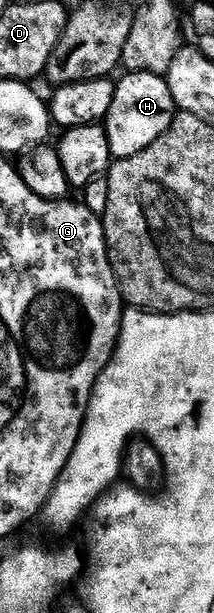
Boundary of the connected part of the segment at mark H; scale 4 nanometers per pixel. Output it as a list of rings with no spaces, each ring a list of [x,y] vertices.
[[[126,73],[123,76],[123,81],[120,80],[115,84],[114,87],[114,98],[112,99],[112,107],[110,108],[110,114],[104,118],[104,128],[106,134],[108,135],[108,139],[110,140],[110,151],[111,154],[115,158],[121,159],[123,157],[131,157],[132,155],[136,155],[140,151],[144,151],[152,144],[156,139],[160,139],[164,134],[169,133],[170,125],[173,124],[174,118],[176,116],[176,106],[174,100],[172,99],[172,91],[168,87],[168,83],[166,82],[165,76],[156,74],[156,73]]]

